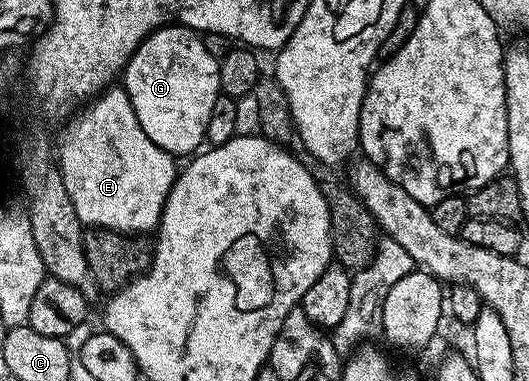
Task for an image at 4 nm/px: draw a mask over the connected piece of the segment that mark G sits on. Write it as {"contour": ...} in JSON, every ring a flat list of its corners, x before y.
{"contour":[[164,26,150,32,123,69,121,84,133,102,141,130,161,150,183,158,204,143,205,126,221,89,219,61,205,50,200,33,182,26]]}

